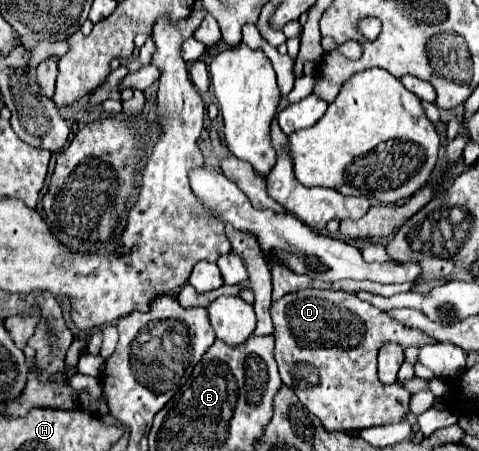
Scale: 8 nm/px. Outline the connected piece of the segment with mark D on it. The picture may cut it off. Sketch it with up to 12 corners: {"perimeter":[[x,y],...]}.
{"perimeter":[[356,294],[272,302],[282,382],[326,430],[404,422],[382,344],[424,346]]}

